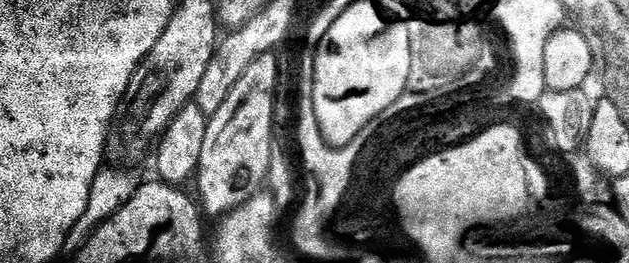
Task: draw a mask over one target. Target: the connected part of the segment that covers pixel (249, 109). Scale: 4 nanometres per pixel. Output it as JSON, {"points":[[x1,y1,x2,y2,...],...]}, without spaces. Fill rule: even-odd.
{"points":[[270,52,259,56,239,77,237,88,231,89,223,106,209,118,207,140,203,140,203,156,199,156,195,175,197,190,201,193,199,206,206,215,231,214,262,193,261,185,273,162,268,129,270,86,279,75,279,61,275,54]]}

